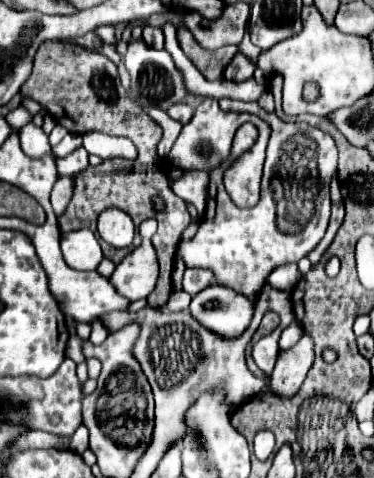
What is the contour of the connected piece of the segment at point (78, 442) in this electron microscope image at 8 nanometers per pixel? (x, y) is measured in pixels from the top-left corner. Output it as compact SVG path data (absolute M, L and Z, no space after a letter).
M82 424L82 426L78 428L78 432L70 438L70 450L82 454L86 448L88 448L88 428Z

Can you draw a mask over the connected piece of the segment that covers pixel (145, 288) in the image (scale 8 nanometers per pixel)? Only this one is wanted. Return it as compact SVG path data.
M141 228L142 244L138 248L134 248L114 270L114 274L110 276L110 282L114 284L114 288L134 300L140 298L148 298L154 288L156 288L156 280L158 280L158 258L156 258L156 250L152 246L151 232Z

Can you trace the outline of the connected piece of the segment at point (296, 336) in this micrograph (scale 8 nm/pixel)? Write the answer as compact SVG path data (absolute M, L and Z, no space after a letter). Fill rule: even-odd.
M294 320L286 330L282 332L282 338L280 338L280 348L286 350L286 348L292 348L296 342L299 341L303 333L303 329L297 320Z

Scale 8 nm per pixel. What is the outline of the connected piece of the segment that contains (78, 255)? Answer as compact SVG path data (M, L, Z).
M90 230L63 233L60 239L63 258L76 270L96 270L102 262L102 248Z

